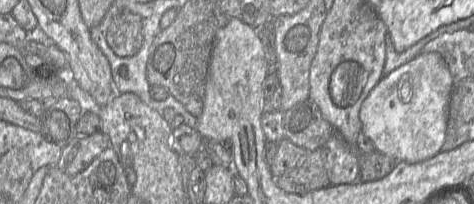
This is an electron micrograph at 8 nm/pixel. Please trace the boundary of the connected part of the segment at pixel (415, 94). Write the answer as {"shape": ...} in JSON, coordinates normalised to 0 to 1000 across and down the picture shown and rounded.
{"shape":[[[888,260],[806,377],[783,441],[759,529],[762,642],[785,686],[795,740],[840,794],[882,799],[907,779],[930,740],[939,691],[954,431],[956,382],[930,265]]]}

